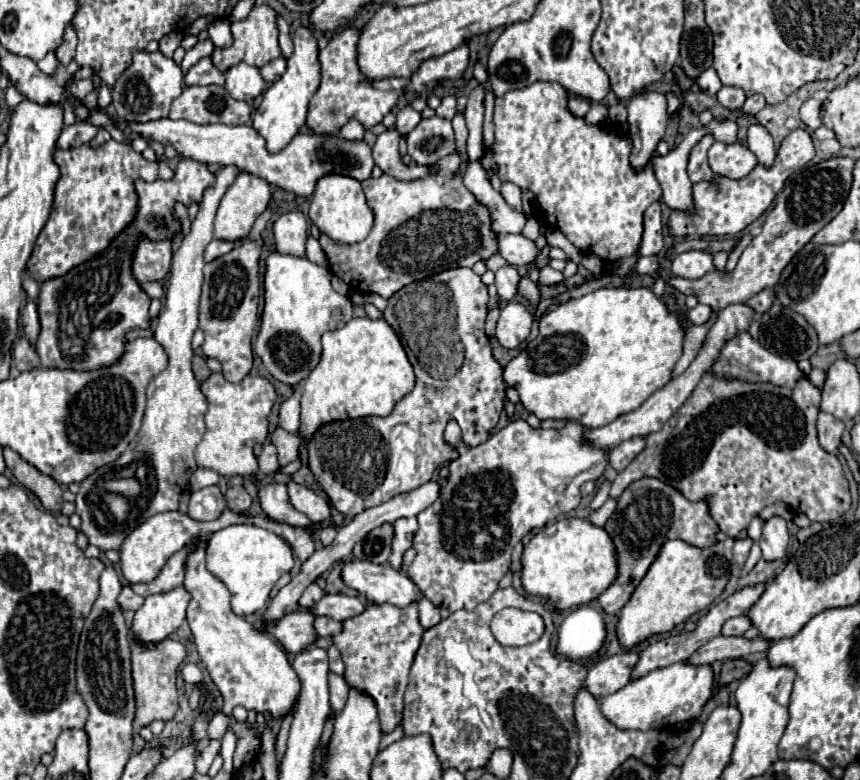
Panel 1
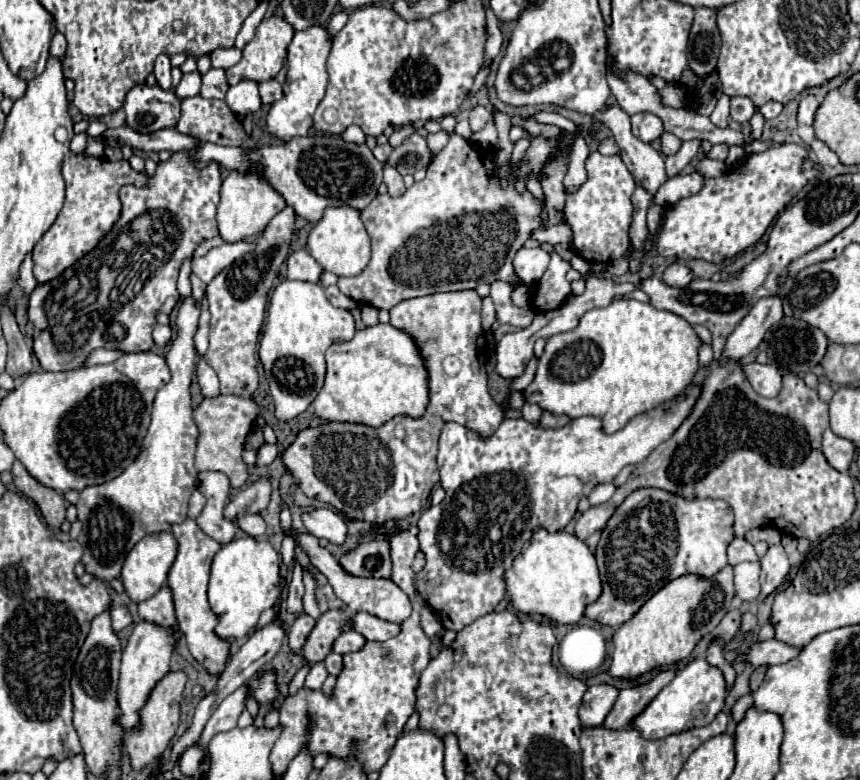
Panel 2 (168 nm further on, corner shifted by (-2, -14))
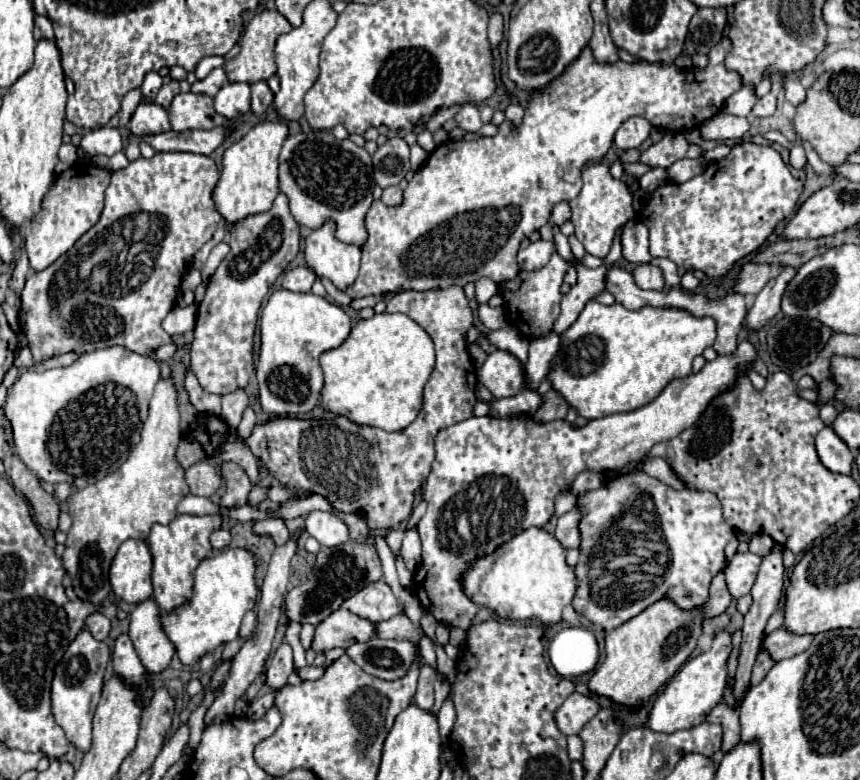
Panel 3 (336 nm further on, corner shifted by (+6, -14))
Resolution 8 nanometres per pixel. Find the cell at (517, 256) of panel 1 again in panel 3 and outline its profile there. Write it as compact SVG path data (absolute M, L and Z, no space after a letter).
M536 240L528 248L518 252L518 266L520 266L520 270L526 270L526 272L538 270L550 260L552 252L554 252L554 244L552 242Z

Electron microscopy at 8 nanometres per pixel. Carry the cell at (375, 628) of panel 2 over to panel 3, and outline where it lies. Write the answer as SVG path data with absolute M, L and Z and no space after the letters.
M398 614L382 624L374 624L378 628L378 638L394 638L394 640L418 640L418 628L404 616Z

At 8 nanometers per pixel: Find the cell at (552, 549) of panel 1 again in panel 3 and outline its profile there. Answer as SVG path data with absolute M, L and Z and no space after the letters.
M528 528L514 536L510 542L502 544L494 554L488 554L484 558L478 558L472 566L472 570L464 576L464 592L480 606L492 608L500 618L508 620L526 620L526 618L538 618L544 624L558 624L562 622L562 608L568 606L576 592L576 576L574 568L566 562L566 550L558 540L554 540L554 534L542 530L542 528Z

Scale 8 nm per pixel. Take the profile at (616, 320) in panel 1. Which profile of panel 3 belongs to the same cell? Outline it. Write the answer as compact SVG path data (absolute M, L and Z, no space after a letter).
M590 300L578 320L564 334L560 334L560 350L552 358L546 380L582 418L592 420L618 412L630 412L652 402L674 378L688 376L692 372L692 360L700 356L706 346L712 346L714 338L714 320L694 318L686 310L652 306L628 310L618 302L612 306L604 306L596 300Z

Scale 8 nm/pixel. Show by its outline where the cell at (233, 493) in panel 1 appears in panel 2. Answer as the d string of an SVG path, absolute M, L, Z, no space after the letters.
M260 514L238 516L236 524L238 524L246 534L250 534L250 536L254 536L254 538L264 536L264 532L266 532L266 522L262 520L262 516L260 516Z

